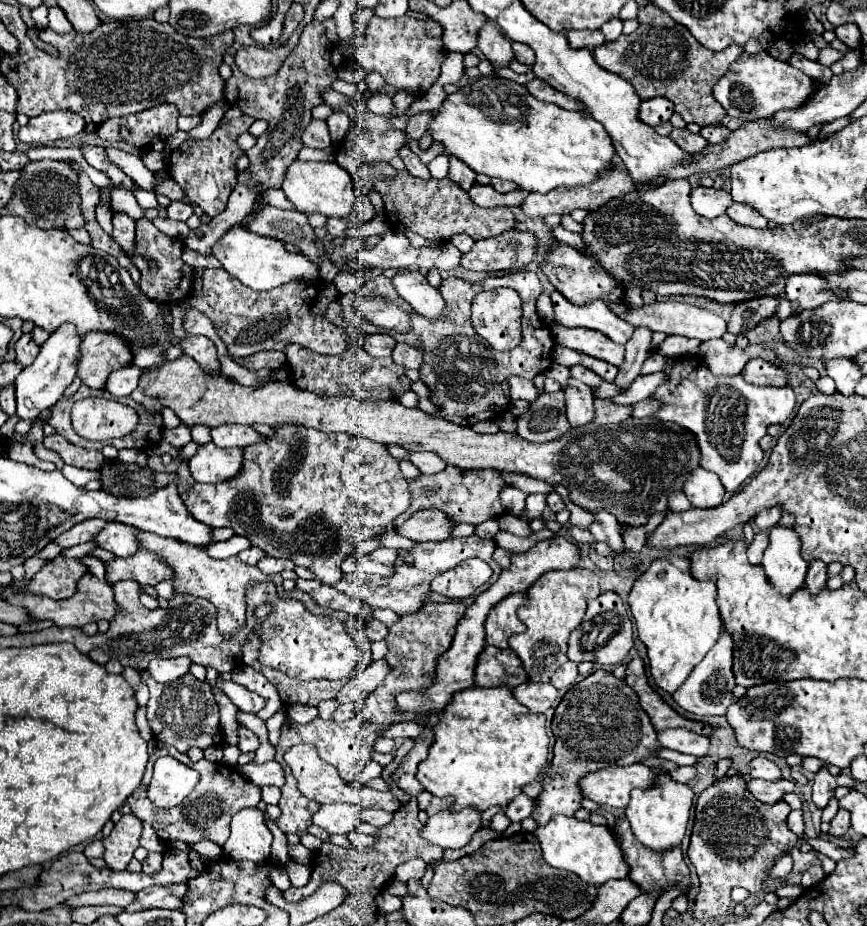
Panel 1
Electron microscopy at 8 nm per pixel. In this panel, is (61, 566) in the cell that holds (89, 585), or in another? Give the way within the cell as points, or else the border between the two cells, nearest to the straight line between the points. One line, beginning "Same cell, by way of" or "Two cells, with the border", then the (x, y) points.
Two cells, with the border (21, 591), (22, 593), (42, 595), (53, 600), (62, 600), (71, 597), (79, 580), (86, 573), (89, 573)

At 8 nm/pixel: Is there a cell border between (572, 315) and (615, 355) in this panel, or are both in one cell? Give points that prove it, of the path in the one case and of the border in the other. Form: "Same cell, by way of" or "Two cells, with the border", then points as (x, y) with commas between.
Two cells, with the border (554, 323), (561, 324), (561, 326), (566, 326), (567, 328), (581, 327), (598, 330), (606, 334), (613, 342), (625, 345)

